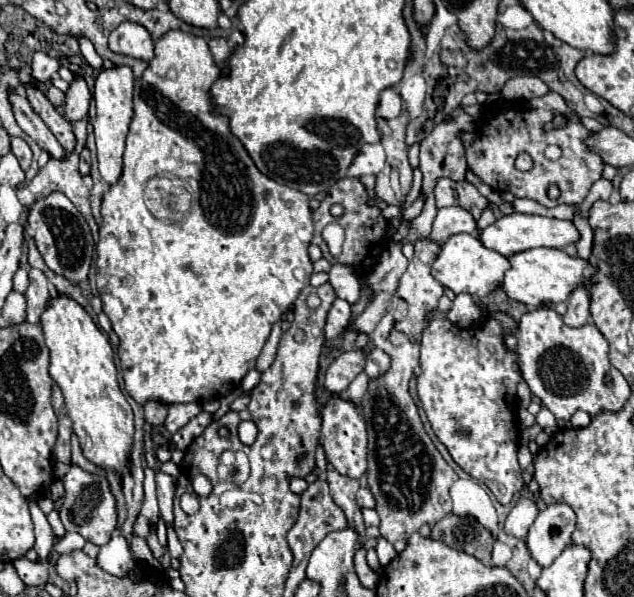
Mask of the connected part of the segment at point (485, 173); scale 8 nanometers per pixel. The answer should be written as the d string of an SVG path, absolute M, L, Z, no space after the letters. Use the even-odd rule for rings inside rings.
M549 90L545 96L539 98L515 100L515 102L503 100L491 104L489 108L483 108L477 126L471 132L469 130L461 132L459 138L465 146L465 158L469 170L487 186L491 186L493 190L509 190L517 198L531 198L547 208L553 208L559 204L579 206L587 196L589 188L593 186L593 182L599 180L603 174L603 166L605 166L603 158L593 150L589 150L589 146L585 146L585 138L589 134L591 132L583 126L577 112L573 112L567 106L563 96ZM557 116L565 116L565 126L553 128L549 134L543 134L543 124L551 122ZM549 144L561 146L563 154L559 160L545 158L543 152ZM479 152L483 152L483 156L479 156ZM521 152L527 152L533 158L535 162L533 170L521 172L515 168L515 158ZM549 184L557 184L561 188L561 196L557 200L545 198L545 188Z

